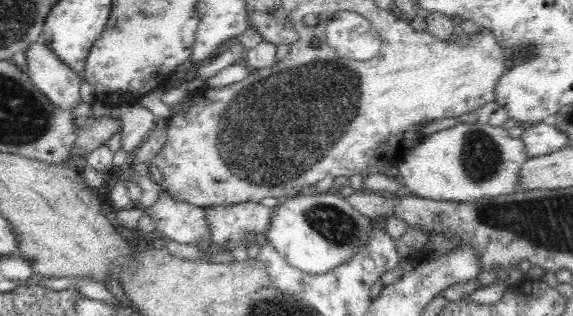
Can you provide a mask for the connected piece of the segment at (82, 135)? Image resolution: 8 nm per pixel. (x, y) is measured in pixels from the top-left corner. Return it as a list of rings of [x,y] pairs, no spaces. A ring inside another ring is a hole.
[[[107,115],[100,118],[74,117],[74,127],[77,137],[75,146],[83,149],[82,152],[87,156],[118,133],[122,128],[122,121]]]

